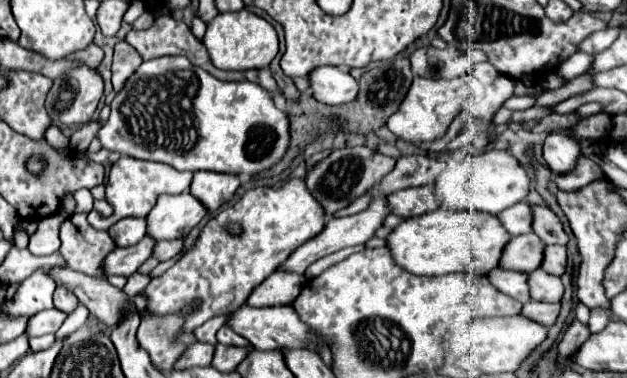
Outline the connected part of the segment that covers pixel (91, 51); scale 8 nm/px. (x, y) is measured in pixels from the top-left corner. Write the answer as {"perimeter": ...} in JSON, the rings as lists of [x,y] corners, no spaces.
{"perimeter":[[[91,44],[91,46],[87,46],[85,50],[69,56],[69,58],[81,58],[81,60],[85,60],[85,64],[89,64],[89,66],[93,66],[93,68],[99,68],[99,64],[103,62],[103,56],[105,56],[103,50],[101,50],[97,44]]]}

